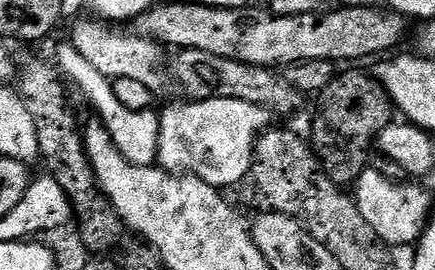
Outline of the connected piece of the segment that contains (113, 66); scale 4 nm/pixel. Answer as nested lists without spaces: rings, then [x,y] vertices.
[[[81,17],[76,20],[73,27],[73,36],[71,42],[83,57],[99,73],[103,73],[109,80],[118,79],[119,77],[131,77],[135,81],[143,81],[154,93],[160,92],[160,87],[164,85],[165,79],[161,76],[161,51],[162,44],[156,43],[153,39],[142,39],[136,33],[128,35],[125,31],[116,31],[116,26],[102,21],[97,17]]]

